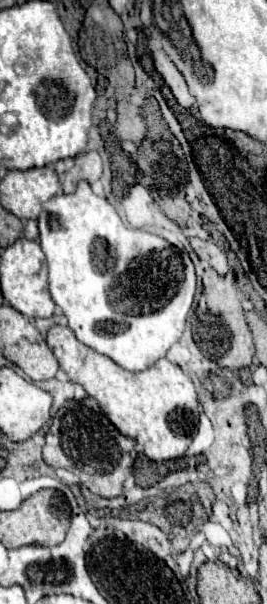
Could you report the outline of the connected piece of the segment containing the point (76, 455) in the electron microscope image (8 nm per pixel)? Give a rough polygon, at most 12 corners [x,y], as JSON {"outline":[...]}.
{"outline":[[91,397],[67,401],[43,461],[119,497],[137,457]]}

